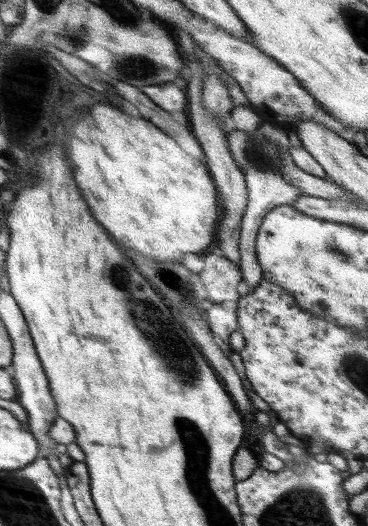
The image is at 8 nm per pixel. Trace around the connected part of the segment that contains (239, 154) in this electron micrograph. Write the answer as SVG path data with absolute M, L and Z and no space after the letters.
M260 128L254 133L239 131L234 129L227 135L227 139L231 144L231 153L236 161L236 164L241 168L246 179L247 186L247 208L241 219L240 232L240 267L241 281L237 286L237 291L240 297L245 297L251 293L264 279L264 275L258 261L256 259L256 238L259 232L259 227L263 222L263 217L276 209L278 206L293 204L303 195L299 188L287 183L282 176L282 159L278 153L276 143L267 139L261 132Z

